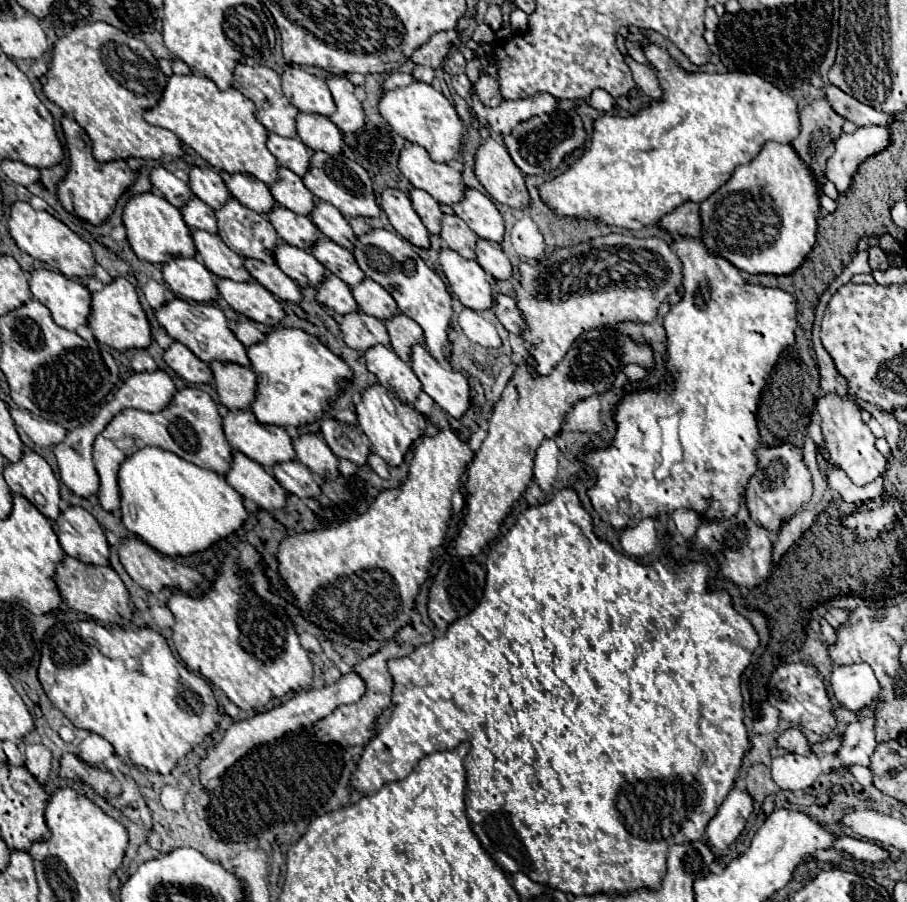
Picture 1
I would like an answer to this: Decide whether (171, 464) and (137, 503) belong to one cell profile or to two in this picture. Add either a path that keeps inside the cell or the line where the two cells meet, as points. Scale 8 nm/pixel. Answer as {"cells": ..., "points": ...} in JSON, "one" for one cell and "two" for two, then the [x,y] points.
{"cells":"one","points":[[142,489]]}

